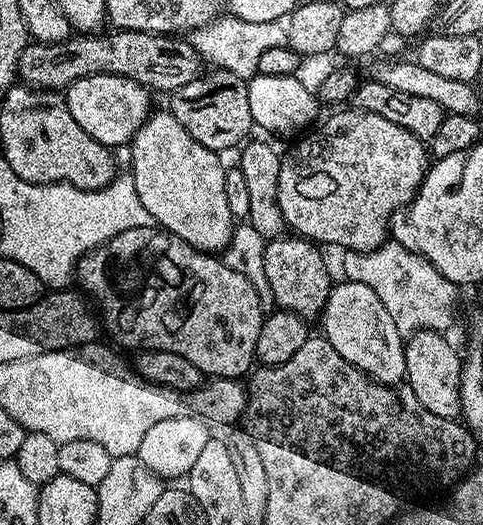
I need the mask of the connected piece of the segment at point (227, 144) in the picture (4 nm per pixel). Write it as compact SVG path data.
M216 67L208 71L170 93L169 111L175 115L177 122L181 122L181 126L185 126L185 130L189 130L189 134L193 134L193 138L197 138L197 142L201 142L201 146L223 154L226 153L226 148L231 148L234 144L242 145L252 135L248 81L227 69Z

